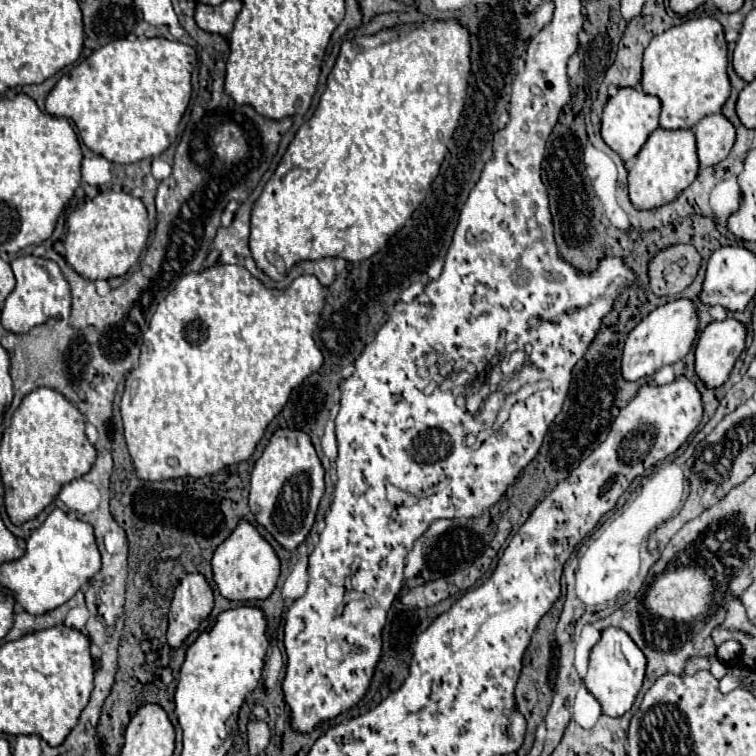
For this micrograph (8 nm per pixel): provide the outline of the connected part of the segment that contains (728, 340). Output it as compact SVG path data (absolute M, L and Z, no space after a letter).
M727 317L709 323L695 347L695 371L707 387L719 387L727 381L735 361L745 349L747 329L741 321Z

